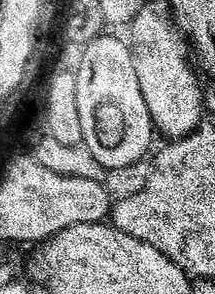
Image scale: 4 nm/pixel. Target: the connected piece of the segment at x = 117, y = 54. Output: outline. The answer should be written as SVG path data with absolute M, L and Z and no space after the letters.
M103 36L92 40L81 51L82 63L76 66L78 83L76 84L76 108L80 108L80 125L84 127L82 145L96 156L99 164L107 170L126 170L134 166L146 153L151 153L150 145L156 139L154 121L144 104L144 96L140 92L140 82L136 80L136 68L132 68L132 56L129 45L118 38Z

